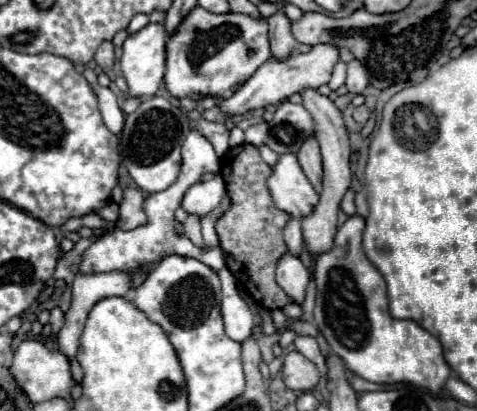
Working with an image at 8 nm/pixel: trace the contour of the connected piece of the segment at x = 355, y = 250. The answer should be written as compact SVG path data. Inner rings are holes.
M359 215L349 217L335 235L333 247L317 257L315 263L315 281L317 281L317 303L313 311L313 323L327 339L331 351L341 357L345 367L349 367L355 375L373 381L373 383L411 383L429 389L439 395L445 389L447 379L451 377L451 369L443 359L443 347L437 337L411 321L397 321L389 315L389 299L387 299L387 283L383 275L369 263L367 255L361 247L365 221Z

